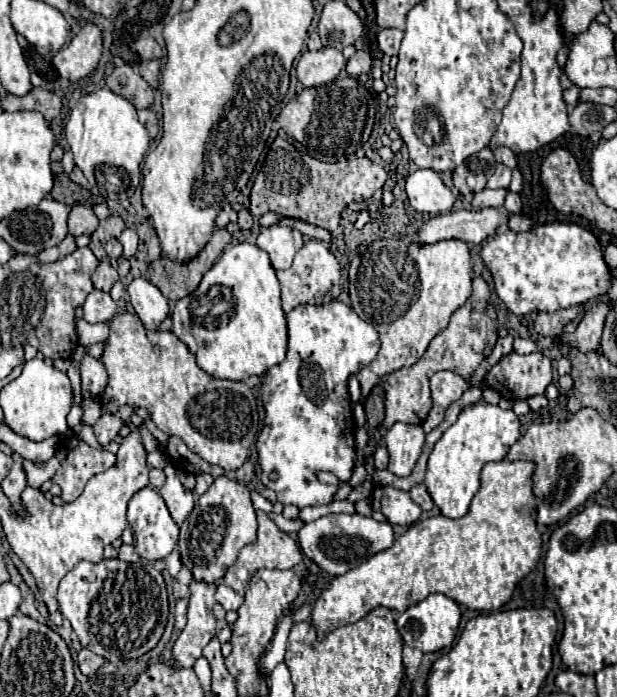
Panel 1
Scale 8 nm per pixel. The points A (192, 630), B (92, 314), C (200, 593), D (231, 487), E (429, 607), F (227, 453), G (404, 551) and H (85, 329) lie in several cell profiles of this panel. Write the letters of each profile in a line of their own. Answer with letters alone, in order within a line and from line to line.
A C
B
D
E
F
G
H

